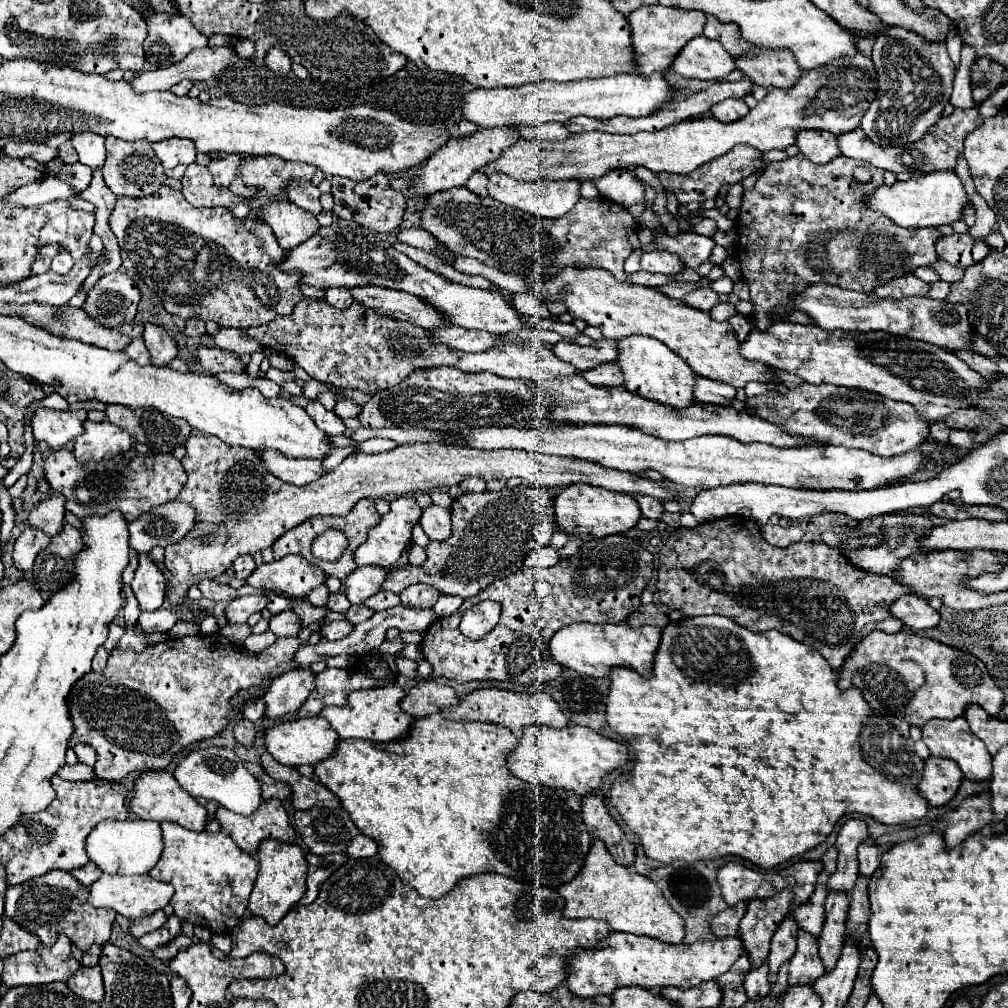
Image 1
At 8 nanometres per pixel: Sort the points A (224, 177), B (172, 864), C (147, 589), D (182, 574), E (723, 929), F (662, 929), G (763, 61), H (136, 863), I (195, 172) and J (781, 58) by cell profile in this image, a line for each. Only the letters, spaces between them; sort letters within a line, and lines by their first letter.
A
B
C
D
E
F
G J
H
I

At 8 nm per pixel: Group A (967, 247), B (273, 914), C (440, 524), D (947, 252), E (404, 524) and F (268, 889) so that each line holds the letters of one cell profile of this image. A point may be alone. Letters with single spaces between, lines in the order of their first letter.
A D
B F
C
E

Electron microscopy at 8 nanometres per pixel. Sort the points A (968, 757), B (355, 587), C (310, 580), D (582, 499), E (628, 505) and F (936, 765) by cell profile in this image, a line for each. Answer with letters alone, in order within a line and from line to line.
A
B
C
D E
F

